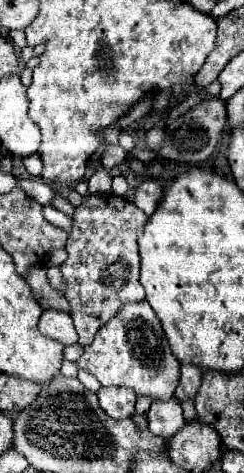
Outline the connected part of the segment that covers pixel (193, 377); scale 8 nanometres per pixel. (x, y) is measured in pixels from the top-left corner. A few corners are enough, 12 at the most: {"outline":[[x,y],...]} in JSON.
{"outline":[[182,365],[174,397],[182,403],[198,393],[202,369]]}

